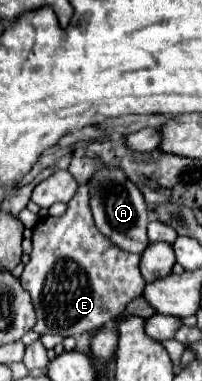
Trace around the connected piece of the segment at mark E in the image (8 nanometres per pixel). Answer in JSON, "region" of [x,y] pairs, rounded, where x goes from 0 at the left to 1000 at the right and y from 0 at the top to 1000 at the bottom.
{"region":[[[391,488],[381,509],[342,525],[332,556],[292,572],[233,567],[183,583],[163,598],[163,661],[153,682],[124,693],[124,709],[104,719],[114,756],[144,761],[173,814],[183,814],[183,850],[173,871],[233,871],[233,877],[302,877],[302,882],[401,882],[421,871],[460,871],[500,861],[510,850],[589,835],[629,798],[708,772],[718,735],[688,714],[688,672],[599,661],[579,646],[559,646],[500,609],[480,604],[450,551],[441,551],[441,499],[431,488]]]}

